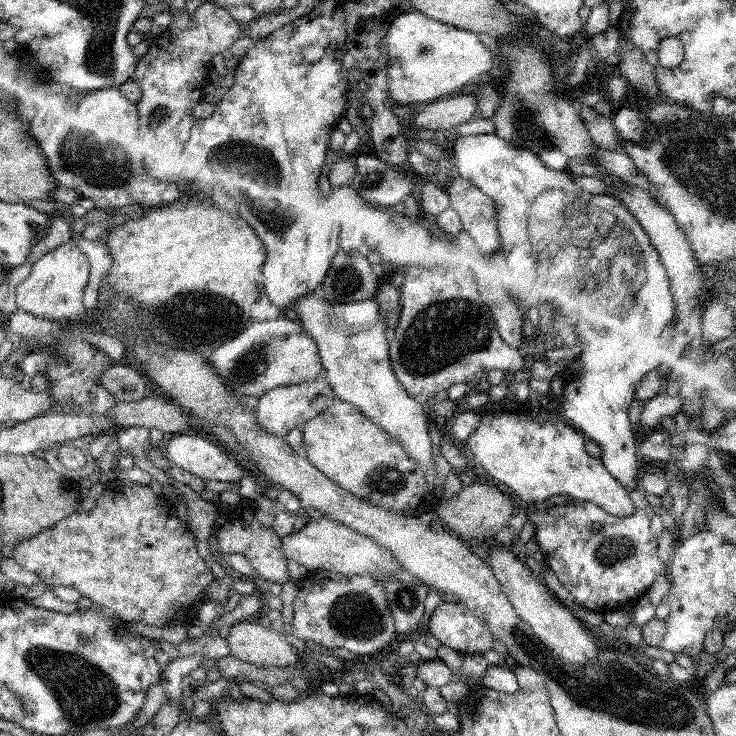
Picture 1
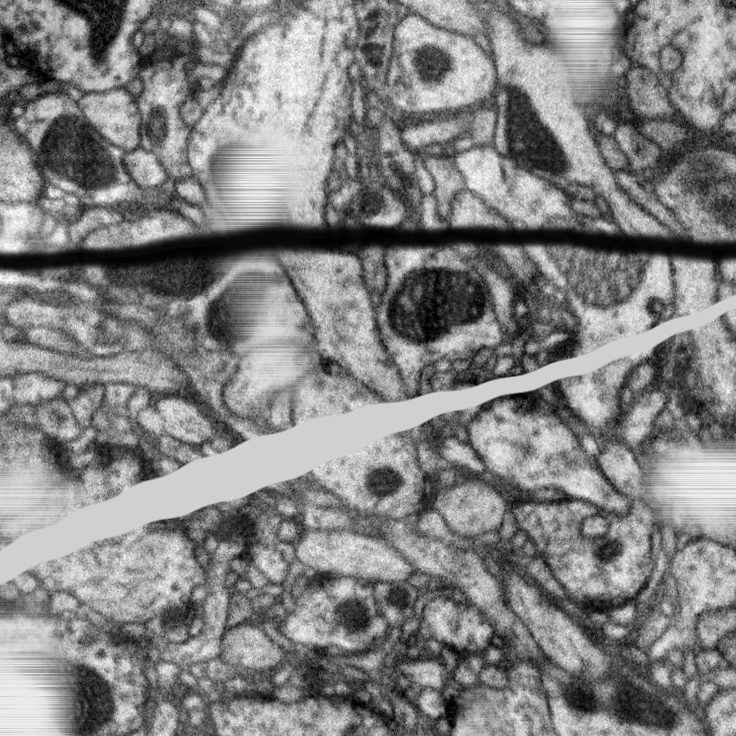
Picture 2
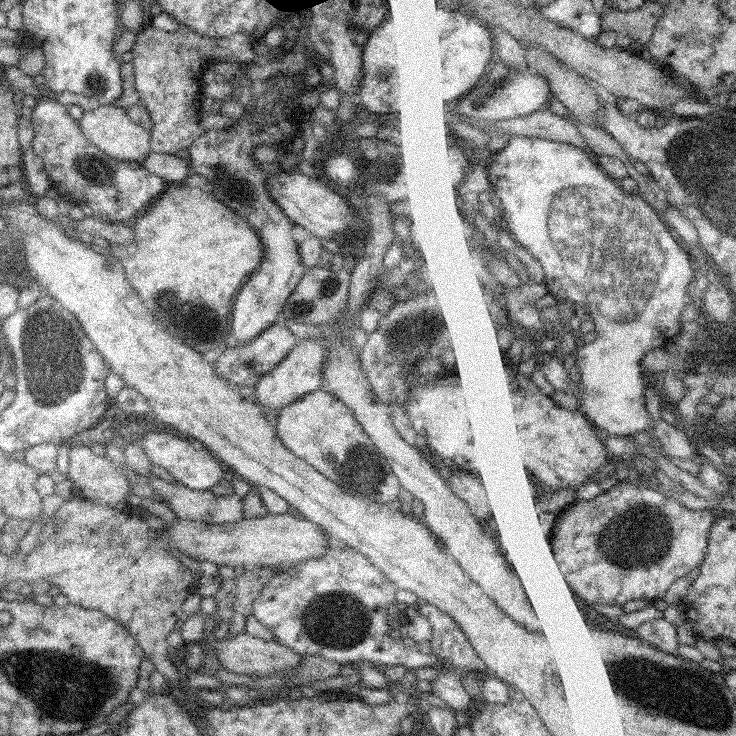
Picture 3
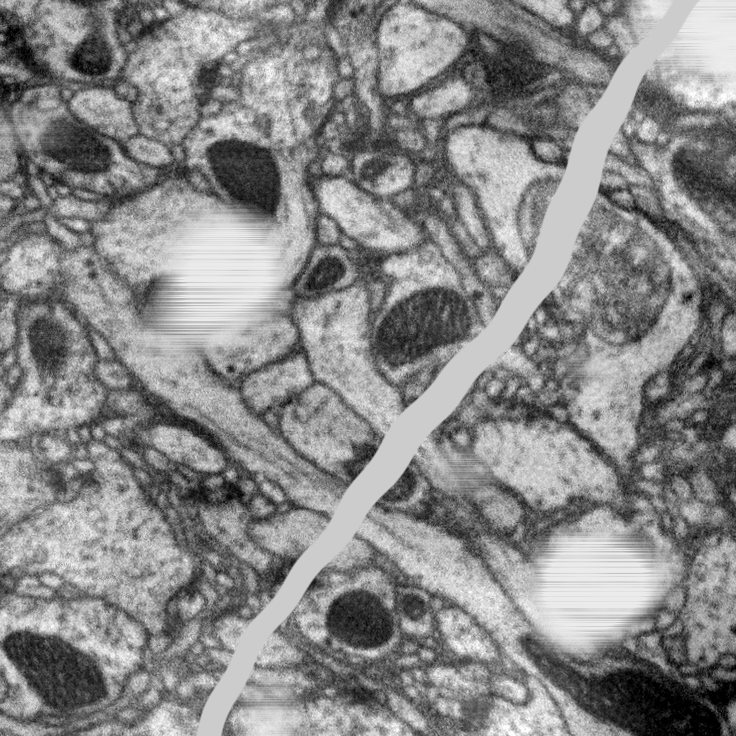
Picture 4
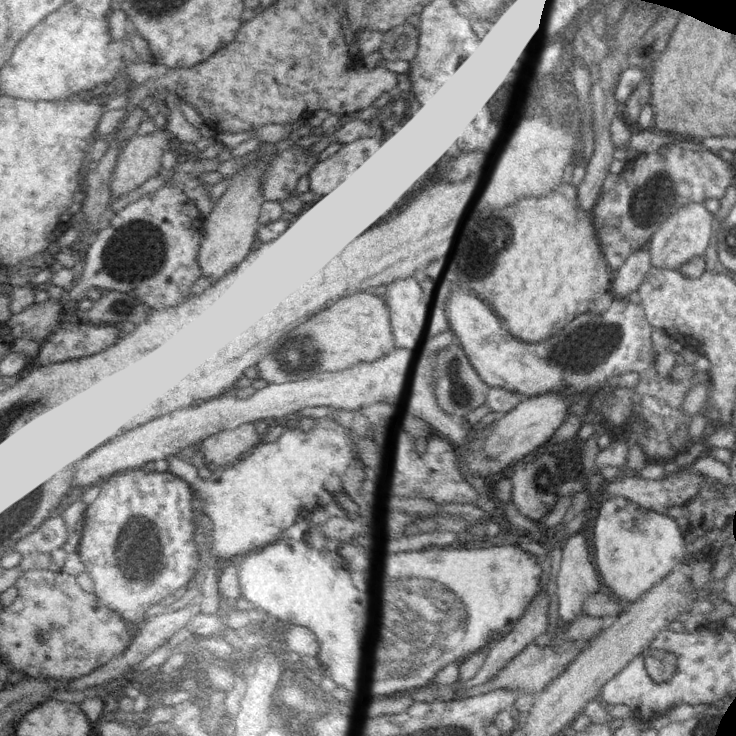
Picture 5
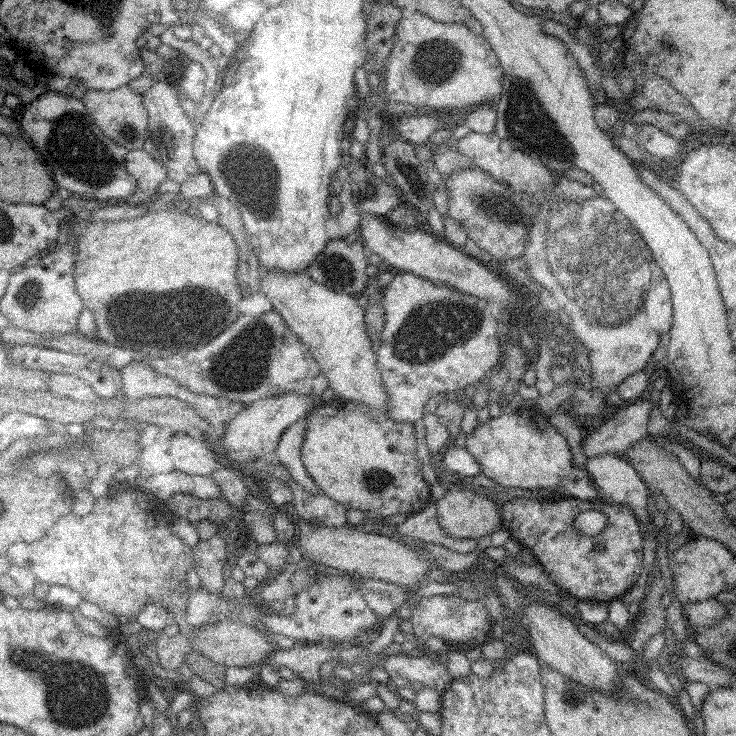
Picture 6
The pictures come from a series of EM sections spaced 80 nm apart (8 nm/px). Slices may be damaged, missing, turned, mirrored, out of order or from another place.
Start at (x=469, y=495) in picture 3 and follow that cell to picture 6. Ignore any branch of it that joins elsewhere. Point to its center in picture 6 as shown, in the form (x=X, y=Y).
(x=463, y=514)

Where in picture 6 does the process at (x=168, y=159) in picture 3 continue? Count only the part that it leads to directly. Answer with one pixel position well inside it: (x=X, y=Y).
(x=148, y=170)

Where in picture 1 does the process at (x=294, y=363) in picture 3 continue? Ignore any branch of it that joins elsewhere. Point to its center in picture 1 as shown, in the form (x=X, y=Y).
(x=278, y=411)

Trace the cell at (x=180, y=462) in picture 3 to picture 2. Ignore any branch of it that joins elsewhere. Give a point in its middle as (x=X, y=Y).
(x=183, y=420)

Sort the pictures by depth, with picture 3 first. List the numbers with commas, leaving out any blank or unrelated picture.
3, 5, 4, 1, 2, 6

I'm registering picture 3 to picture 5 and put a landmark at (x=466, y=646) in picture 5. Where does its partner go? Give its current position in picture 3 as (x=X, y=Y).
(x=593, y=179)

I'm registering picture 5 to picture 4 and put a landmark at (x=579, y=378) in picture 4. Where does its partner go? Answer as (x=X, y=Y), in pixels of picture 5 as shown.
(x=330, y=566)

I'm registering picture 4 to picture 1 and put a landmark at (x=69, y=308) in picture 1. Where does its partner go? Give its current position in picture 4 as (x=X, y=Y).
(x=45, y=294)

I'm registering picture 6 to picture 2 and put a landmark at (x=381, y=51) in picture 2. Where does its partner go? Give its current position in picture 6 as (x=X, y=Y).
(x=385, y=50)

